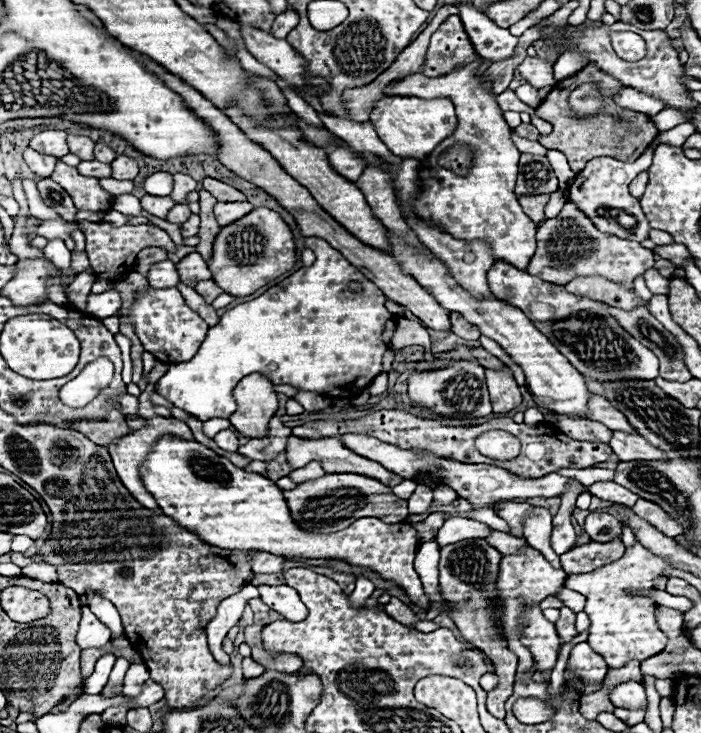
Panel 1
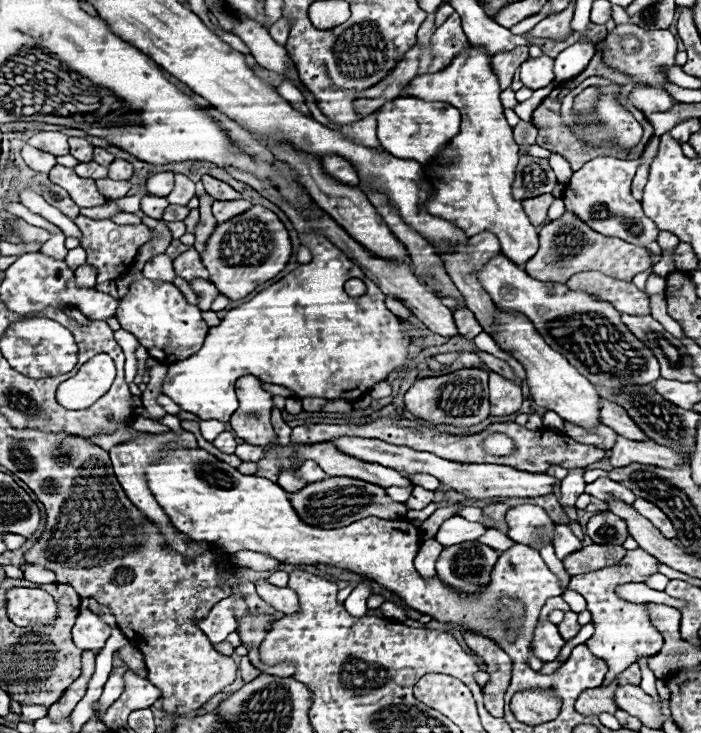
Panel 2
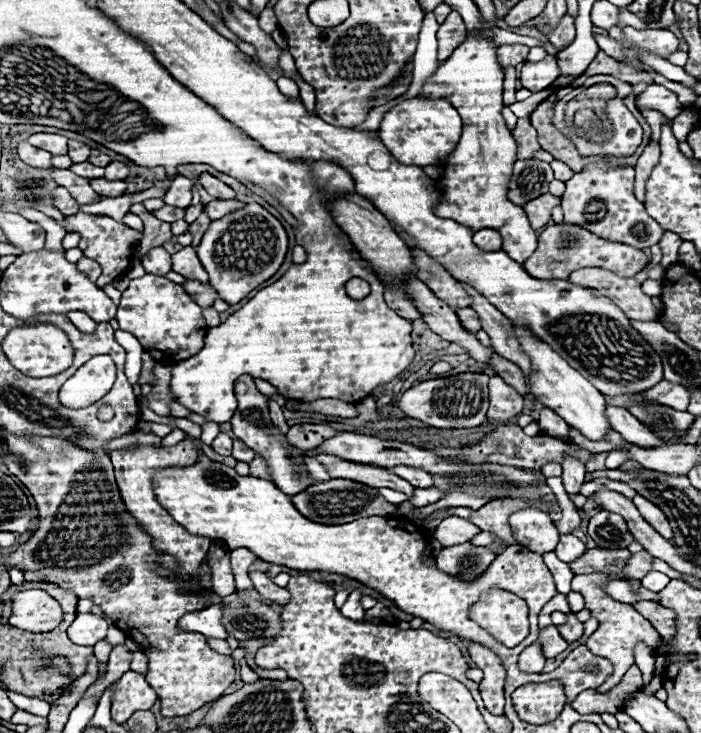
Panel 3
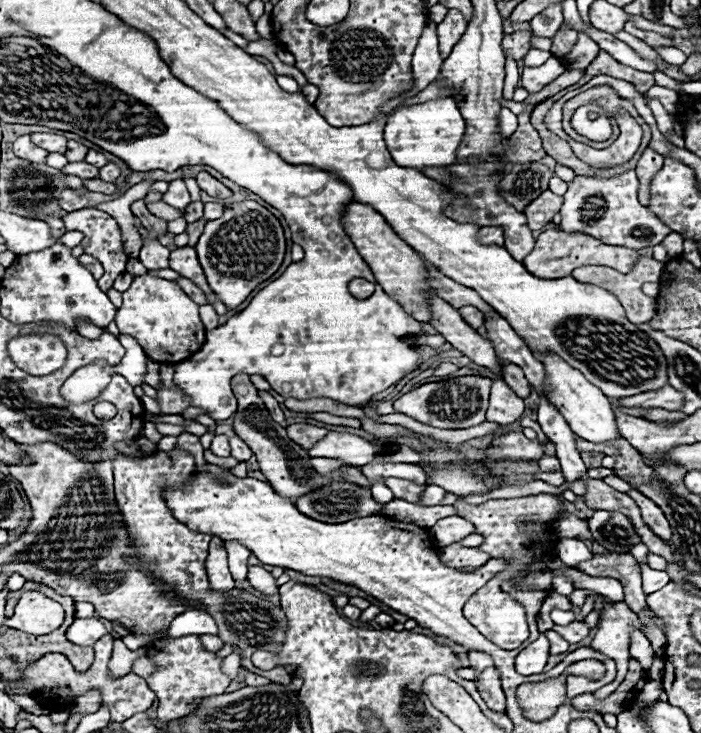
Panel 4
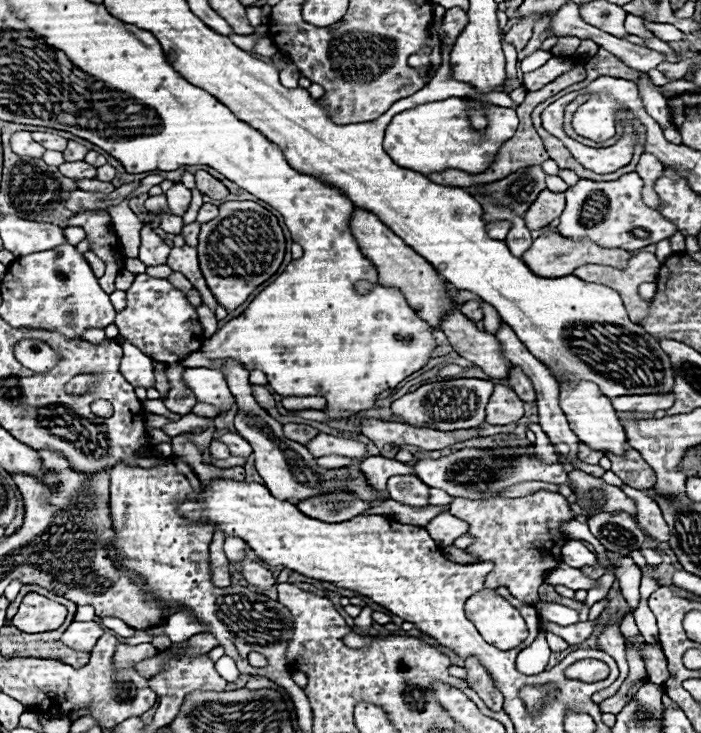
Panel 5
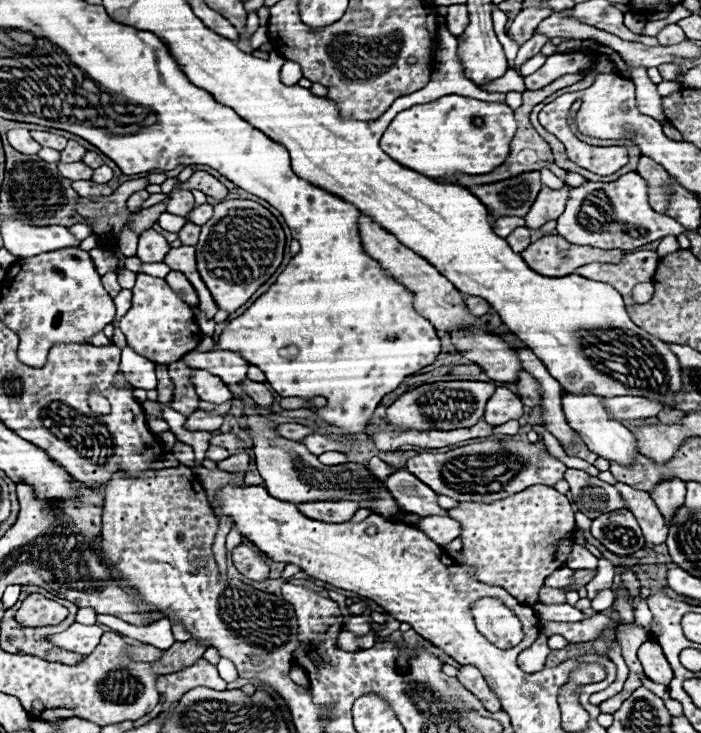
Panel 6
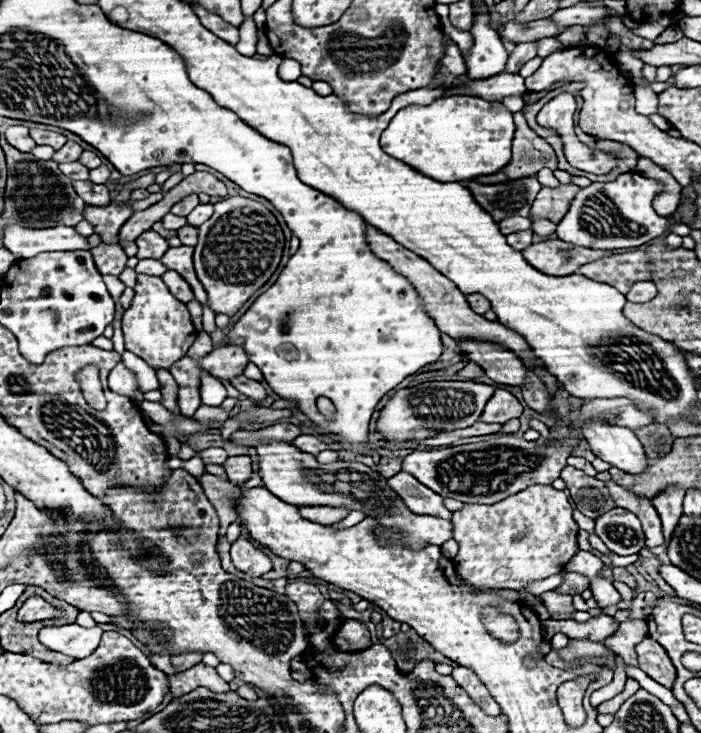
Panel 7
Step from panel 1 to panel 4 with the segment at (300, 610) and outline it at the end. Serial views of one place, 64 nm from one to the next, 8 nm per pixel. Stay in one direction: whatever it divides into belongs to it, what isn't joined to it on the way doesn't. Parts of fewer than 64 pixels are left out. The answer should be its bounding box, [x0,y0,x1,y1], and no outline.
[248,566,278,594]

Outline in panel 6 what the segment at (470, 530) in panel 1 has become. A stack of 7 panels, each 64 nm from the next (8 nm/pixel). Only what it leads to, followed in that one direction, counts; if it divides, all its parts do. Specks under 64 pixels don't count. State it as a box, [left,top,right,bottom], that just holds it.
[412,516,460,546]

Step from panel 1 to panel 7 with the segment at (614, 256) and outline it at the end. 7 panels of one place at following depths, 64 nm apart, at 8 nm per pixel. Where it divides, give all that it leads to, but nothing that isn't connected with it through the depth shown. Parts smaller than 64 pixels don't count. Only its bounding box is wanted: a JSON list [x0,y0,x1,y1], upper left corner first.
[522,240,612,276]

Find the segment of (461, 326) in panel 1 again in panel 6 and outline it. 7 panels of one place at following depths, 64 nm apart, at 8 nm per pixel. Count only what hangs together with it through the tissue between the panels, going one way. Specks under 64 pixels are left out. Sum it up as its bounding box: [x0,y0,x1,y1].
[466,296,490,316]

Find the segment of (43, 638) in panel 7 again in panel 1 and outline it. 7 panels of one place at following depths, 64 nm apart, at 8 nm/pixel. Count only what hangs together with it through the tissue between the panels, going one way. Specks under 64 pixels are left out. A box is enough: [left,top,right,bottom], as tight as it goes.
[76,606,112,650]

